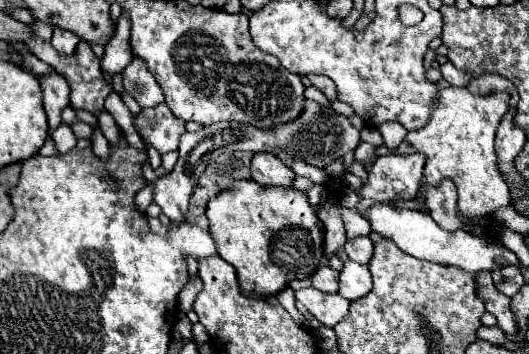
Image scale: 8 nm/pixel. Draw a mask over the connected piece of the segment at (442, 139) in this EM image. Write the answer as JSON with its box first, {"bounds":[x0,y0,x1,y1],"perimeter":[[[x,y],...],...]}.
{"bounds":[376,87,511,219],"perimeter":[[[447,87],[435,103],[435,113],[427,127],[407,133],[405,141],[390,150],[384,145],[376,150],[377,157],[391,153],[423,153],[427,157],[423,179],[437,187],[439,181],[451,179],[459,195],[459,213],[467,219],[481,219],[499,207],[511,205],[511,191],[501,177],[495,155],[495,131],[507,113],[509,93],[493,93],[487,97],[473,95],[465,87]]]}

